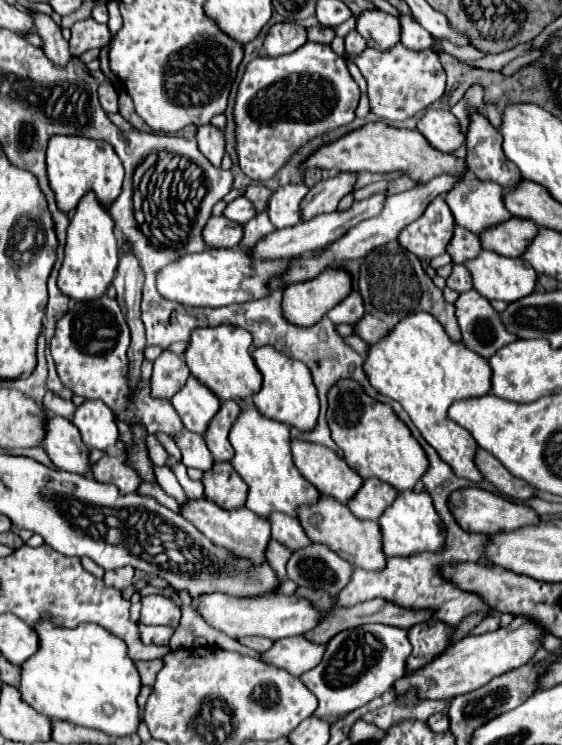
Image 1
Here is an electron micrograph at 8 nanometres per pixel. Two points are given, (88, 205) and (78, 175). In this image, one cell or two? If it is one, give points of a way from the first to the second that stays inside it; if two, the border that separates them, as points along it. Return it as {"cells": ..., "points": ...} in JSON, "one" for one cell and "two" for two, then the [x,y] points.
{"cells":"two","points":[[71,214],[78,206],[80,199],[88,191],[96,192],[102,205],[106,206]]}

